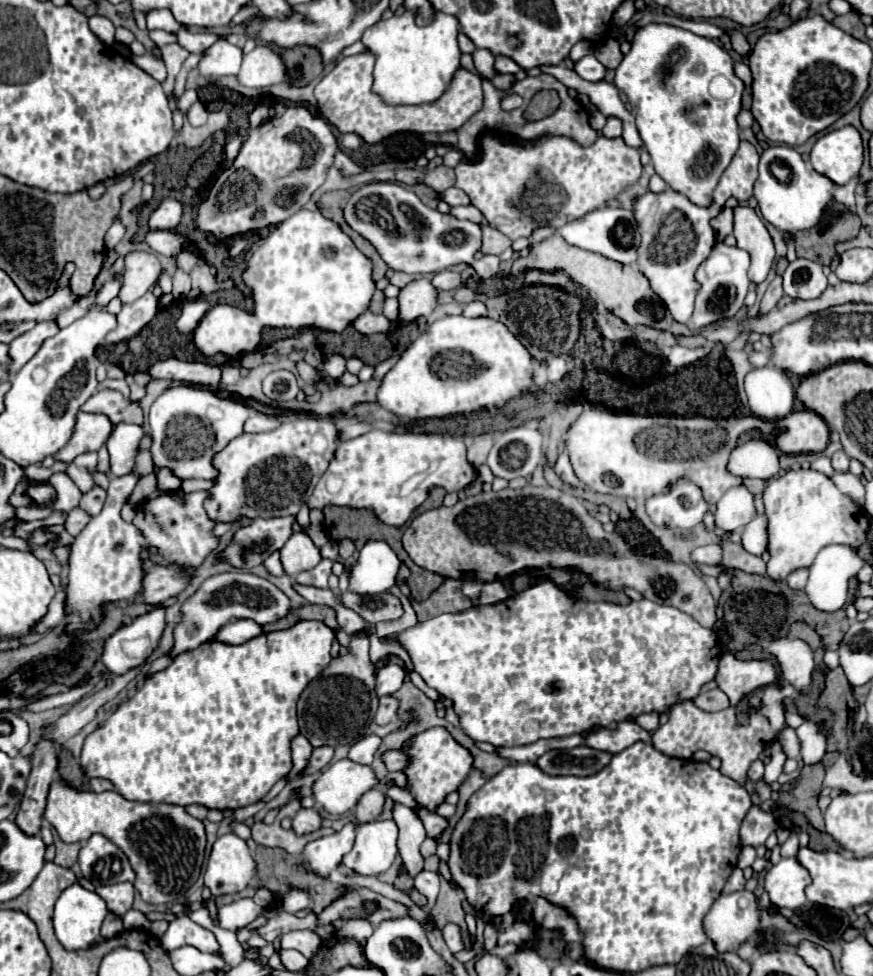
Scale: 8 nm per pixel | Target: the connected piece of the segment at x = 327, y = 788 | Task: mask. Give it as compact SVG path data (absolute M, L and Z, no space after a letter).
M346 758L322 770L312 786L312 796L316 806L324 808L328 814L342 816L356 808L356 802L366 790L376 786L382 788L370 766L362 766Z

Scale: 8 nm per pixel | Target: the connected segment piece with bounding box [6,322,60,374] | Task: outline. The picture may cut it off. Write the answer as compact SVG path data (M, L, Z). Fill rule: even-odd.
M38 322L32 330L28 330L26 334L14 338L10 342L10 358L12 362L6 366L10 370L10 374L16 374L34 354L36 350L40 350L42 342L46 338L52 338L54 334L58 334L58 326L56 322Z

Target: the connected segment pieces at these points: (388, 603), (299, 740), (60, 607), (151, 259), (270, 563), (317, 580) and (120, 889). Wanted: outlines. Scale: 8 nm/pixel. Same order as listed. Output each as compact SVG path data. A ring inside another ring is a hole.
M346 592L342 596L342 604L358 612L370 624L376 624L380 620L396 620L404 614L400 600L390 592L382 592L376 596L360 596L354 592Z
M296 736L292 740L292 760L294 760L294 772L300 772L306 764L308 764L308 758L312 754L312 744L304 738L304 736Z
M58 590L56 596L52 598L50 606L48 606L48 614L40 622L36 622L36 626L32 626L30 634L44 634L46 630L52 630L60 622L66 620L66 614L64 614L64 598L66 598L64 590Z
M130 252L126 254L126 280L120 290L122 304L142 298L160 276L160 262L154 254Z
M280 552L270 554L270 556L264 560L264 566L266 566L266 570L268 570L272 576L282 576L282 574L284 574L284 568L282 568L282 562L280 562Z
M322 560L316 568L300 572L296 576L296 582L302 586L316 586L316 588L328 588L328 576L332 574L332 560Z
M120 882L120 884L112 884L112 886L98 886L96 894L106 902L110 912L114 912L118 916L124 916L132 908L134 886L132 886L132 882Z

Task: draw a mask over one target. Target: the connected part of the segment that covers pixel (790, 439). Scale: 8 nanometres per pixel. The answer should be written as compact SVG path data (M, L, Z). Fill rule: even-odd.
M806 410L806 420L802 420L800 412L792 412L776 422L780 424L776 446L784 454L819 453L826 450L830 432L818 414Z

